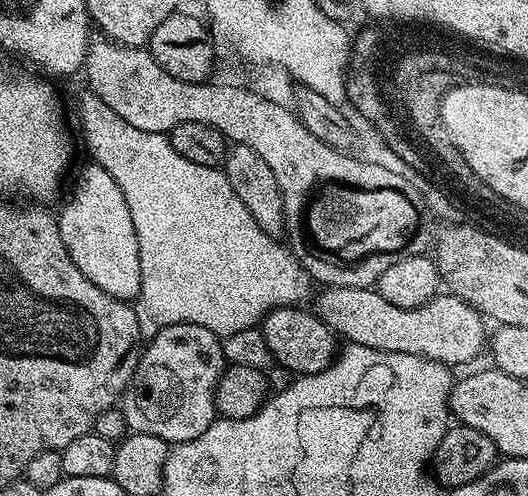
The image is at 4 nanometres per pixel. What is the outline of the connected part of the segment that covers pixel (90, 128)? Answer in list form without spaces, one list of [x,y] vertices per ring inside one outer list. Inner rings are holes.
[[[84,94],[79,100],[79,105],[75,108],[75,116],[79,119],[80,130],[83,131],[83,144],[87,147],[88,154],[91,155],[88,157],[94,163],[100,164],[105,170],[109,170],[109,174],[113,174],[113,182],[117,182],[117,186],[121,186],[121,194],[125,194],[125,202],[129,202],[129,214],[133,218],[133,230],[137,230],[137,246],[141,254],[139,296],[147,303],[147,310],[155,318],[156,325],[192,324],[193,326],[205,326],[205,330],[209,330],[215,336],[226,338],[237,334],[241,322],[243,322],[239,320],[245,319],[246,316],[257,315],[256,317],[258,317],[260,314],[270,312],[273,308],[290,308],[307,302],[303,300],[307,300],[311,296],[311,287],[313,287],[311,275],[302,268],[294,252],[286,243],[278,244],[280,241],[276,237],[266,233],[254,221],[253,214],[246,209],[245,203],[241,202],[241,198],[234,193],[229,184],[229,178],[226,177],[222,167],[197,166],[197,162],[189,162],[189,158],[181,158],[181,154],[177,154],[177,150],[173,150],[170,139],[164,133],[146,132],[145,130],[137,130],[137,126],[129,126],[129,122],[125,122],[125,118],[113,114],[113,110],[109,110],[109,106],[105,106],[105,102],[101,102],[101,98],[96,96]]]

